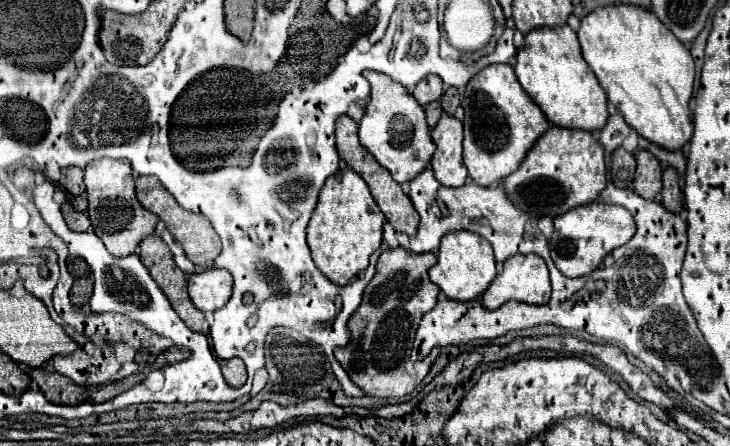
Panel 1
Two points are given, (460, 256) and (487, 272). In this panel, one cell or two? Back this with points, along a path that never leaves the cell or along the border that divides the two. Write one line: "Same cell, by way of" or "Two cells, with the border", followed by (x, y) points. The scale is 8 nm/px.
Same cell, by way of (474, 258)

